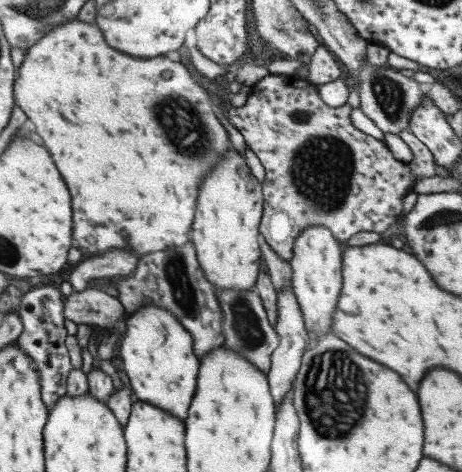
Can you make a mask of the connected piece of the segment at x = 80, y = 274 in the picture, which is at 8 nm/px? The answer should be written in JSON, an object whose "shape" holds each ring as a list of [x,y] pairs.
{"shape":[[[108,251],[100,257],[92,257],[84,263],[80,263],[78,267],[74,267],[74,271],[69,274],[68,283],[74,292],[80,291],[86,287],[90,279],[96,277],[112,277],[112,275],[130,275],[136,267],[136,255],[126,253],[126,251]]]}

